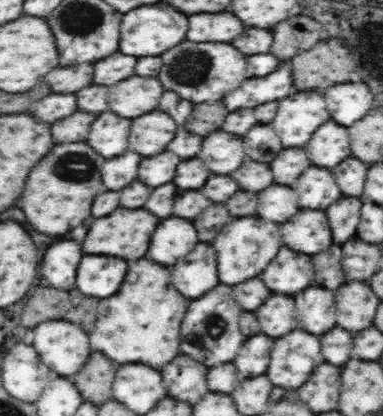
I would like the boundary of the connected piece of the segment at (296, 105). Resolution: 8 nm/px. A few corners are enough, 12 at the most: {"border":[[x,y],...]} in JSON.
{"border":[[317,92],[283,98],[269,124],[285,148],[303,146],[331,116]]}

